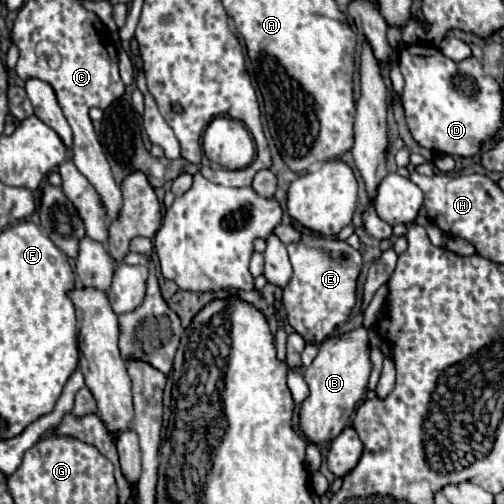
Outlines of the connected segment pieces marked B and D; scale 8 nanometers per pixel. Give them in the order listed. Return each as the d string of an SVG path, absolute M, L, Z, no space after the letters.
M365 326L353 328L339 336L331 336L319 346L317 358L303 370L303 378L311 392L301 404L301 428L309 440L325 444L343 432L355 412L357 402L367 390L371 368L373 364L369 358L369 336Z
M403 46L399 68L405 78L403 108L407 126L415 142L435 154L473 158L483 142L489 142L503 128L503 92L501 86L483 70L477 58L453 62L435 46Z

